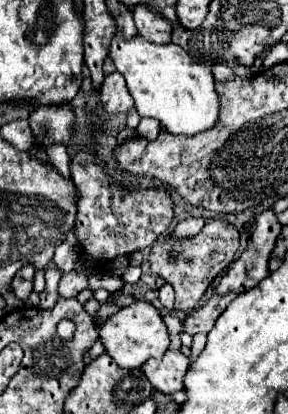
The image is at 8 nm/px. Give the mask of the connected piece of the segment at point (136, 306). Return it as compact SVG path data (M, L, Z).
M133 301L131 305L119 309L115 315L111 315L101 325L99 339L105 347L105 351L109 351L109 357L115 359L115 363L123 369L137 369L149 357L161 359L163 353L169 349L169 333L161 319L161 313L147 301Z

